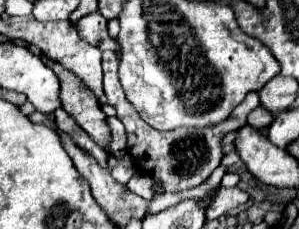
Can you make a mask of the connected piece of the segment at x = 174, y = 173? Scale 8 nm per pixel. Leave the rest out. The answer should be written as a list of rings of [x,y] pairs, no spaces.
[[[114,51],[102,53],[102,69],[104,69],[104,93],[108,99],[108,105],[112,105],[116,109],[116,117],[126,127],[128,153],[132,155],[136,169],[146,171],[156,179],[156,183],[162,187],[162,193],[176,193],[176,191],[192,189],[192,187],[198,187],[200,183],[204,183],[224,157],[224,153],[222,153],[224,135],[244,127],[248,113],[260,105],[258,93],[248,93],[246,99],[230,113],[230,117],[224,123],[212,125],[208,129],[180,127],[180,129],[172,129],[172,131],[156,131],[140,119],[136,109],[132,109],[132,105],[124,97],[124,91],[122,91],[122,85],[118,79],[118,55]]]

